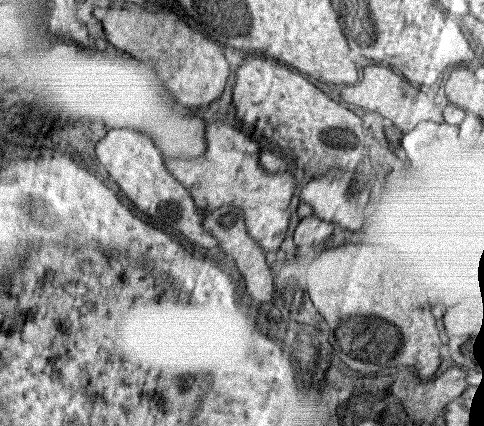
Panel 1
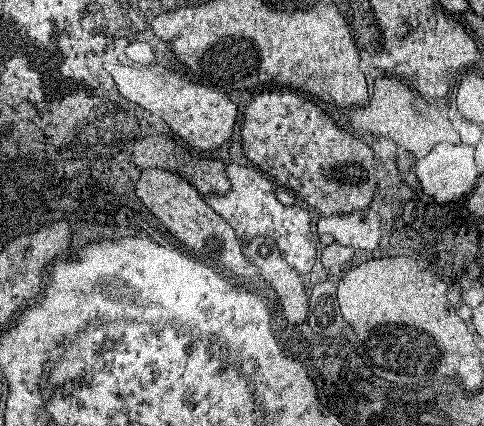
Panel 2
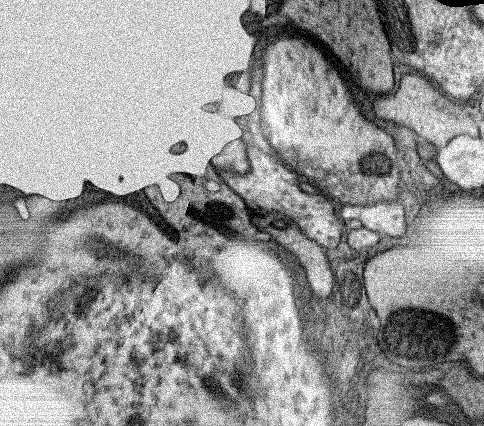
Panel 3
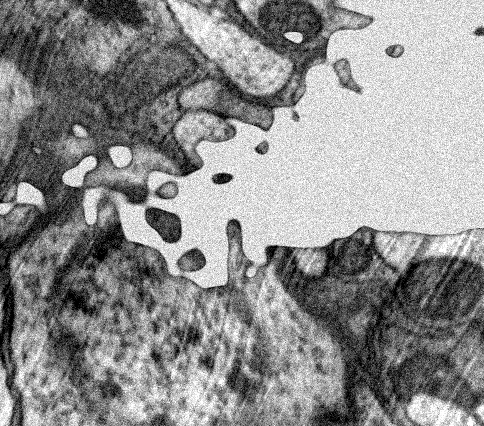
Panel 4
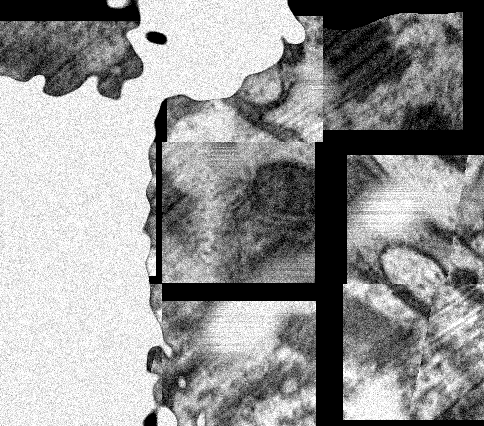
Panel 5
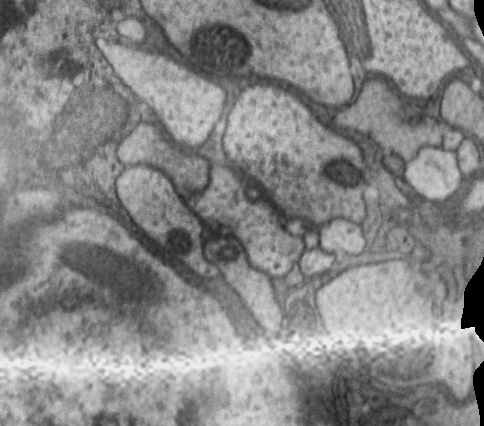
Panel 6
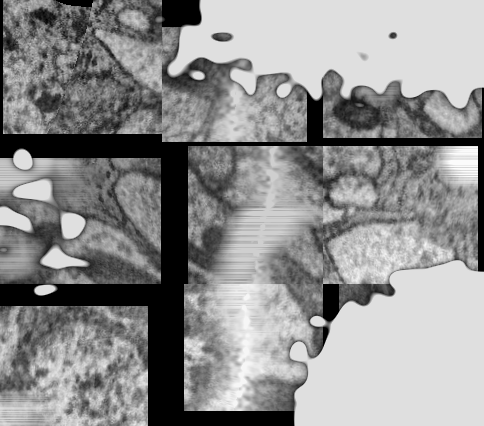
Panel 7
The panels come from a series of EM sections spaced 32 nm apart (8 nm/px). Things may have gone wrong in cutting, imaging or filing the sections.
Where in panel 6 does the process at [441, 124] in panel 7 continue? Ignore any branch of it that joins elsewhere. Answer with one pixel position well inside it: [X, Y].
[436, 174]

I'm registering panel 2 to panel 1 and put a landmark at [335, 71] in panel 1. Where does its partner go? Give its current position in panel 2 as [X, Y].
[345, 88]

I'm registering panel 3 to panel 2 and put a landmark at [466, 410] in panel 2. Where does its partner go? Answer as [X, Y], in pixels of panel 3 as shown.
[471, 393]

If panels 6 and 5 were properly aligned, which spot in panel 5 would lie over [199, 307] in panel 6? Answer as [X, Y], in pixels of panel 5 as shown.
[480, 320]

